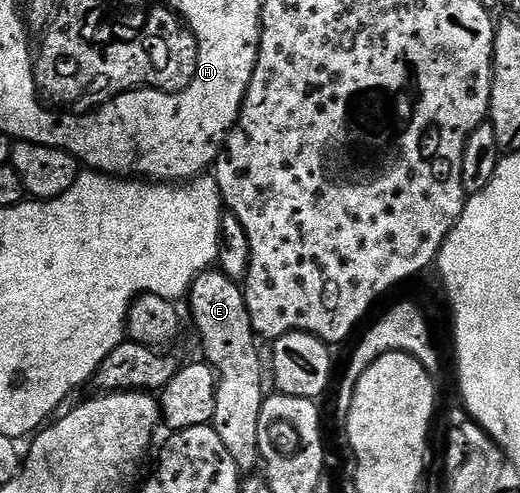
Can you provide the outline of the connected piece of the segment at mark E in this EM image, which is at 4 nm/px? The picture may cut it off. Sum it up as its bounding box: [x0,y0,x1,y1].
[187,269,267,473]

